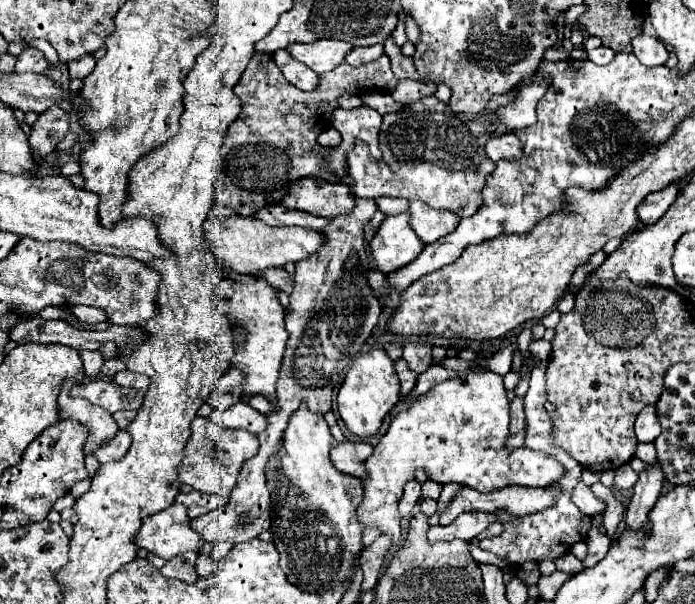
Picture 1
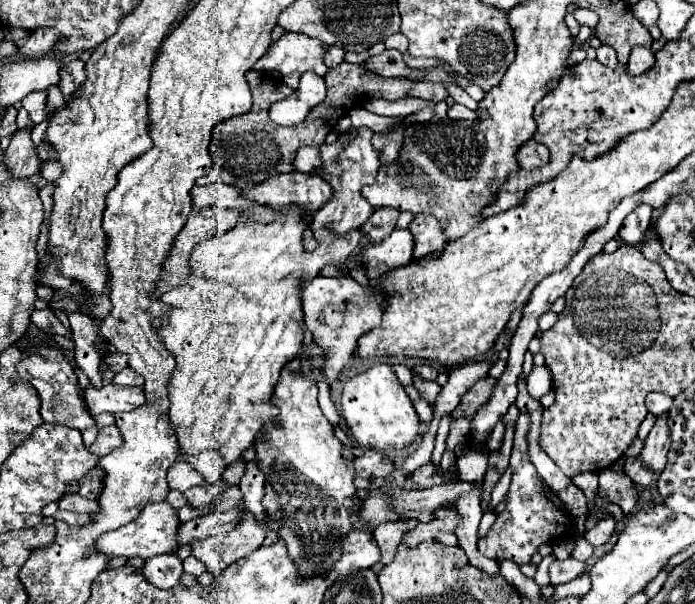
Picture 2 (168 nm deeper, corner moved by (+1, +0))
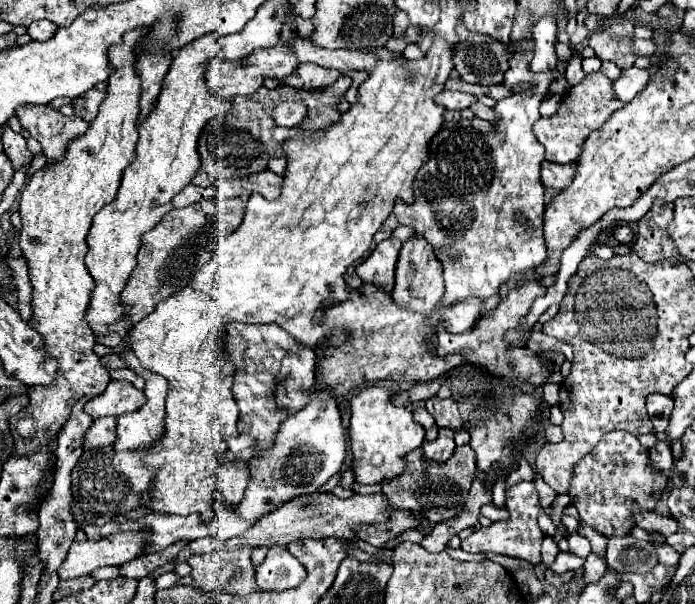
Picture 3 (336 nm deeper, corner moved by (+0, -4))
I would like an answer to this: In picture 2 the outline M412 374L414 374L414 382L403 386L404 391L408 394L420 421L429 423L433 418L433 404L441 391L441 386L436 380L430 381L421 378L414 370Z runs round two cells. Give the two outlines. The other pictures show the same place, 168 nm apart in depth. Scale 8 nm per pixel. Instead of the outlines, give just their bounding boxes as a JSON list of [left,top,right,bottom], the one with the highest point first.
[[412,371,441,405],[403,384,433,423]]

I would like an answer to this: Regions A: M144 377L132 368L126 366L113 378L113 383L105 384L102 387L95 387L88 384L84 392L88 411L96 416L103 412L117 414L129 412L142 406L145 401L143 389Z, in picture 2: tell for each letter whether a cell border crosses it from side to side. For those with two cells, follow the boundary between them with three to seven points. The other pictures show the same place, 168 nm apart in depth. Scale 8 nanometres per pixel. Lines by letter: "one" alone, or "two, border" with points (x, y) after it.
A: two, border (113, 383), (127, 384), (141, 386)

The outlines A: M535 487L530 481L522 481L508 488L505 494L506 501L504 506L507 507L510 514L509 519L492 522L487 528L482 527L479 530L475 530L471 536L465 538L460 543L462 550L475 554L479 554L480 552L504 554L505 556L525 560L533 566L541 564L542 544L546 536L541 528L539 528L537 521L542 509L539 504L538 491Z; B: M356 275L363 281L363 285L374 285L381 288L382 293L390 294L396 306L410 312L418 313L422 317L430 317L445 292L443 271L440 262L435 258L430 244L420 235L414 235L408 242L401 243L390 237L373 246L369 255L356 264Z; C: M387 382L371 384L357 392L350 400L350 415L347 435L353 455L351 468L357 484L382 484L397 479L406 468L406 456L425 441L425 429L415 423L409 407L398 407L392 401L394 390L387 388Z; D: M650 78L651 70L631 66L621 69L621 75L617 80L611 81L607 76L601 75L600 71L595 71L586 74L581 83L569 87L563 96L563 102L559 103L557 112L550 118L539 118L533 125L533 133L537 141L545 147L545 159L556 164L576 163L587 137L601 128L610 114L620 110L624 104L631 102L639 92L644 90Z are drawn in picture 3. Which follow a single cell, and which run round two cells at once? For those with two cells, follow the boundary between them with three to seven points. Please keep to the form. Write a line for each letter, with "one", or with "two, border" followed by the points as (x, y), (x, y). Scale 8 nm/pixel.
A: one
B: two, border (402, 243), (396, 260), (394, 283), (390, 294)
C: one
D: two, border (612, 81), (613, 95), (624, 103)

